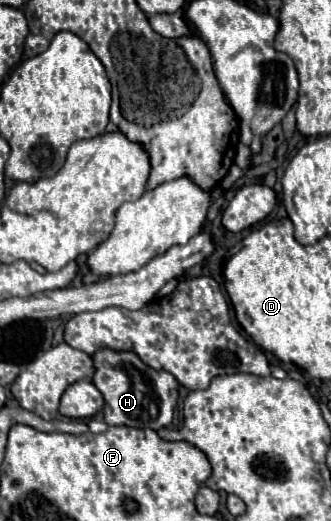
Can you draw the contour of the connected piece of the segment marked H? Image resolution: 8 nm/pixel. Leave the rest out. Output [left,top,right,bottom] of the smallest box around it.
[93,350,179,430]

